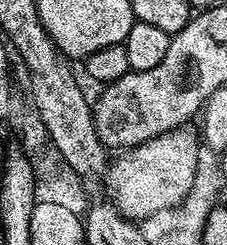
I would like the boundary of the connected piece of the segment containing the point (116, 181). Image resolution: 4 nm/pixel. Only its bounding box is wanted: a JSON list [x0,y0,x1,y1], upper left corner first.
[105,127,201,222]

